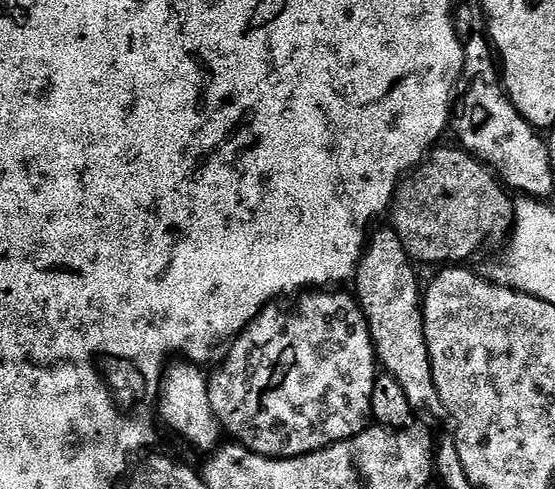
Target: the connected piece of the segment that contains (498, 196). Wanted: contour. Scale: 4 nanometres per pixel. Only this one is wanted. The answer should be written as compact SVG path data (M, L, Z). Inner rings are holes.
M461 147L453 148L439 148L429 160L413 170L398 186L394 198L392 228L410 252L411 258L418 263L423 261L426 265L438 265L437 267L466 263L469 257L476 256L485 247L486 241L501 233L509 234L516 220L516 205L513 200L510 202L511 194L506 186L473 153L468 153Z

